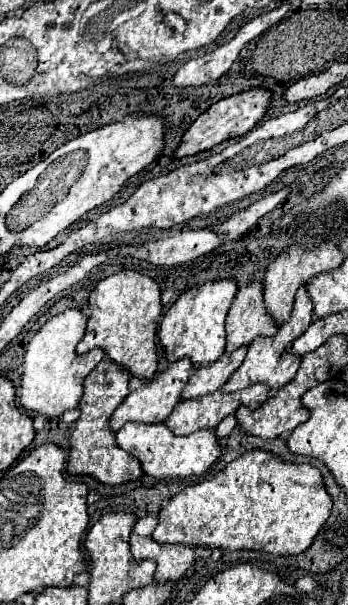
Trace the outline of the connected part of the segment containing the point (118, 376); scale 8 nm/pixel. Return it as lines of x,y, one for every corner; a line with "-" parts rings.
103,358
85,378
85,392
79,402
81,416
73,424
71,442
69,442
71,450
69,450
67,470
71,474
89,474
103,484
121,484
127,480
137,480
143,474
141,462
137,462
133,454
121,450
115,442
115,432
109,430
111,414
129,394
129,378
131,378
129,370
117,366
109,358

